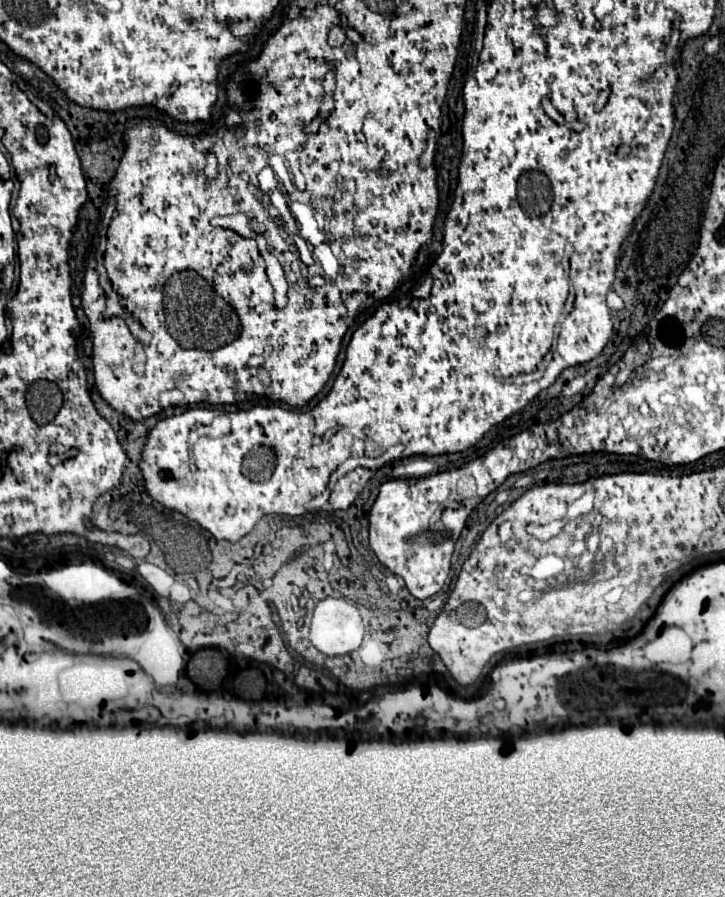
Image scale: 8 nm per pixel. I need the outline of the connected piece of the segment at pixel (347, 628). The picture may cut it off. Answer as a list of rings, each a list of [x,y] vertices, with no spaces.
[[[324,598],[316,604],[310,642],[324,656],[344,656],[360,648],[364,622],[358,608],[346,598]]]

